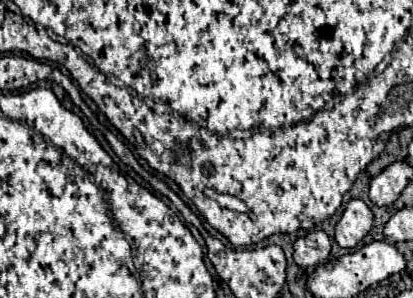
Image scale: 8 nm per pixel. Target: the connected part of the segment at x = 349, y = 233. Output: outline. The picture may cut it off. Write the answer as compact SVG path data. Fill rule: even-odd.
M351 199L345 205L341 219L335 225L335 239L339 247L355 247L371 229L373 213L361 199Z

